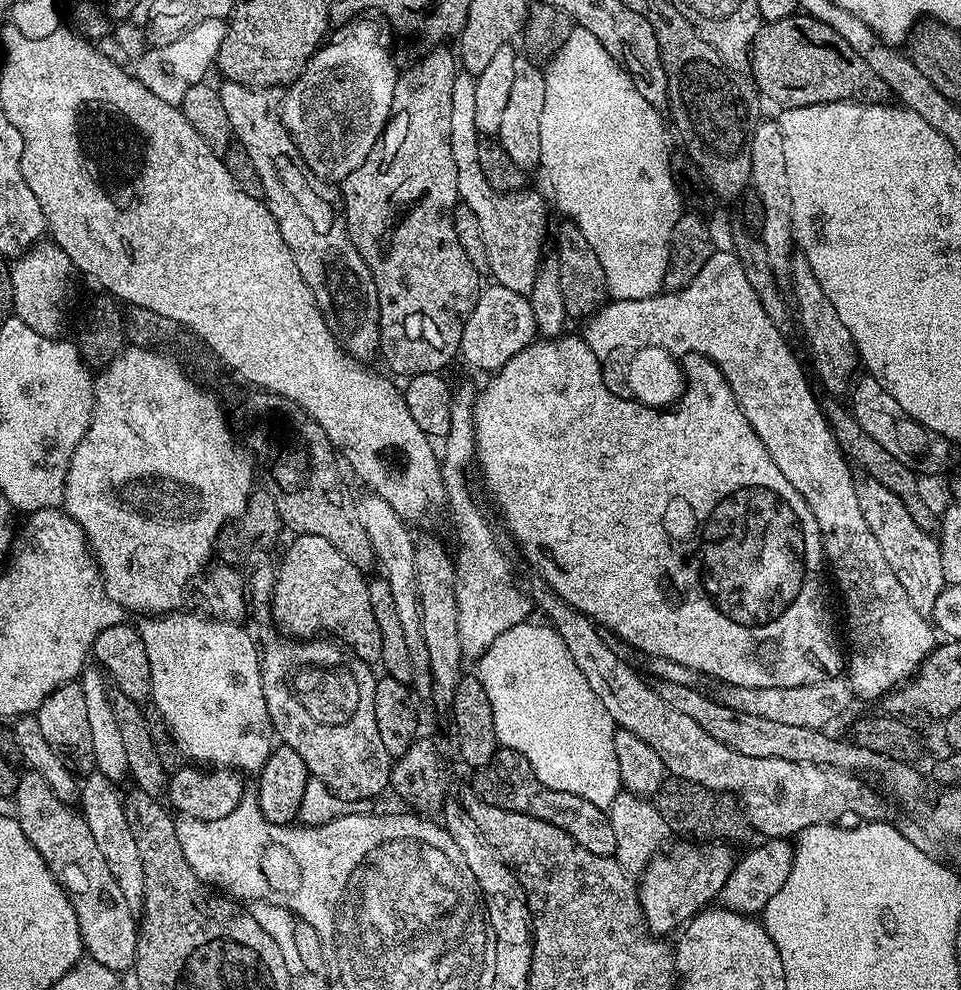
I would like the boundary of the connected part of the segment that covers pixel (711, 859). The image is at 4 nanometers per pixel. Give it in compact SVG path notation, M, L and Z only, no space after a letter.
M680 842L668 853L653 856L638 880L638 900L644 909L644 923L649 933L675 933L719 897L738 859L737 853L728 848L731 847L724 842Z

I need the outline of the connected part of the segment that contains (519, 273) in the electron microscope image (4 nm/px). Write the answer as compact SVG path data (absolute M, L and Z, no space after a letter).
M463 70L457 71L454 94L450 94L450 154L454 154L454 170L458 170L458 194L463 207L474 210L474 218L478 218L482 239L486 241L486 258L490 262L491 279L509 290L528 294L537 276L537 269L542 264L540 251L544 248L544 231L548 228L548 210L544 206L543 198L536 192L499 192L494 190L494 186L490 186L490 182L486 182L486 178L482 178L482 166L478 166L478 146L482 137L474 126L475 85L475 75Z

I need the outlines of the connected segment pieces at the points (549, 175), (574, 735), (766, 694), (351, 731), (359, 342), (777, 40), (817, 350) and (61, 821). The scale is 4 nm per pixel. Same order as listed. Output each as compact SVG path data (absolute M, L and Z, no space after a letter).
M576 26L566 38L566 42L557 50L547 65L544 77L546 78L546 103L542 106L542 150L540 151L539 171L544 172L548 188L552 191L552 200L558 211L571 223L586 234L586 242L590 242L590 250L598 254L598 262L602 262L602 274L606 274L606 286L609 297L618 300L645 300L657 295L664 287L664 276L669 270L669 252L671 250L671 234L675 224L679 222L682 213L682 192L674 186L674 177L670 174L670 147L664 137L664 124L660 121L661 113L634 86L632 77L624 71L619 60L590 34L590 30Z
M532 623L519 624L506 630L506 634L500 634L475 661L475 675L488 695L494 714L496 739L503 747L522 754L534 770L538 782L550 790L574 794L606 810L622 790L612 741L612 719L610 714L606 714L606 706L598 702L594 690L590 690L590 682L582 678L582 670L574 666L570 650L566 650L566 644L551 624Z
M843 675L826 682L816 682L810 686L770 686L769 688L723 689L722 702L746 716L770 718L770 722L782 722L785 726L802 726L817 730L827 729L854 701L854 693Z
M284 634L268 636L259 645L260 649L260 677L262 678L262 690L266 698L266 710L272 720L272 727L275 735L290 750L295 750L306 762L308 775L313 780L320 780L329 790L341 796L344 800L372 800L376 798L383 788L387 789L392 782L392 766L394 757L382 746L382 738L378 734L378 722L374 722L374 690L376 689L377 673L372 673L373 669L365 662L358 659L353 652L348 651L345 645L332 638L289 638Z
M224 80L218 91L222 100L222 110L226 110L226 118L232 127L232 134L237 145L245 148L254 170L260 176L263 201L268 205L274 222L278 222L278 230L282 234L282 242L294 254L294 262L298 262L298 270L310 286L310 294L314 294L314 302L318 302L318 310L322 310L322 318L326 318L326 326L345 352L357 358L376 356L380 347L380 319L378 318L378 290L374 286L374 278L354 242L348 237L348 223L344 221L344 213L332 201L332 196L301 165L294 155L292 137L280 120L277 105L272 105L271 91L263 88L247 88L245 84L235 84L233 80Z
M807 14L761 23L752 39L751 76L757 90L781 109L849 102L879 104L890 96L886 82L866 66L846 38Z
M793 255L790 261L791 276L793 296L791 296L791 299L794 304L794 299L796 299L796 304L800 307L800 326L804 330L804 338L808 342L808 352L812 355L812 364L816 367L816 372L820 375L820 380L824 383L826 391L842 391L841 393L843 393L850 378L855 377L858 372L858 357L854 346L854 338L850 338L850 330L846 330L846 325L842 323L842 318L838 318L838 310L834 310L834 302L830 302L830 298L826 298L826 290L822 290L818 278L814 278L814 270L810 270L810 262L806 262L804 255Z
M31 770L25 773L20 776L14 797L14 815L22 826L22 834L26 834L30 846L38 850L52 877L68 895L78 918L84 952L110 971L124 974L136 963L137 917L126 906L122 890L118 890L118 882L114 874L110 874L110 866L106 866L106 858L98 851L83 815L72 804L62 802L62 798L50 790L46 778Z

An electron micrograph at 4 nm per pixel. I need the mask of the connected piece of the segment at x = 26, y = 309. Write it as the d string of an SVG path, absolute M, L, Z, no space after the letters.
M44 240L17 257L12 269L13 313L35 333L46 337L59 337L66 324L68 300L72 296L72 280L76 271L70 258L54 242Z

